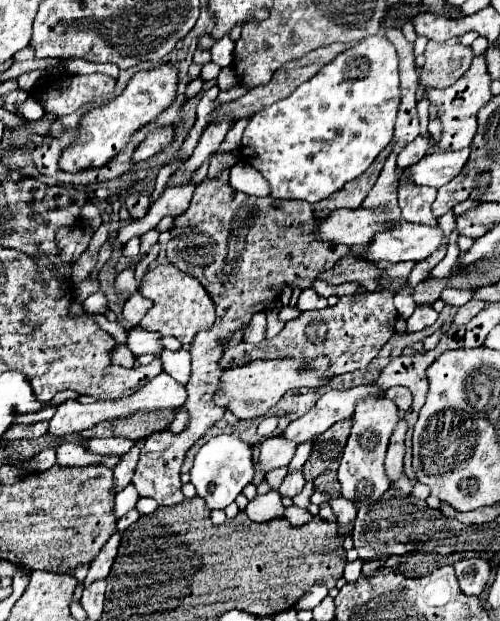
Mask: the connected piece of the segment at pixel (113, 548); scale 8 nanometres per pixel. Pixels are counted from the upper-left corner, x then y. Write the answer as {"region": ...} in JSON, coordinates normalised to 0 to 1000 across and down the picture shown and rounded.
{"region":[[[230,858],[210,878],[206,884],[198,887],[198,894],[186,900],[186,907],[178,910],[178,923],[166,936],[166,945],[178,945],[182,939],[198,936],[198,932],[210,932],[218,926],[218,916],[226,910],[226,900],[234,894],[234,881],[238,881],[238,868],[242,868],[242,858]]]}

